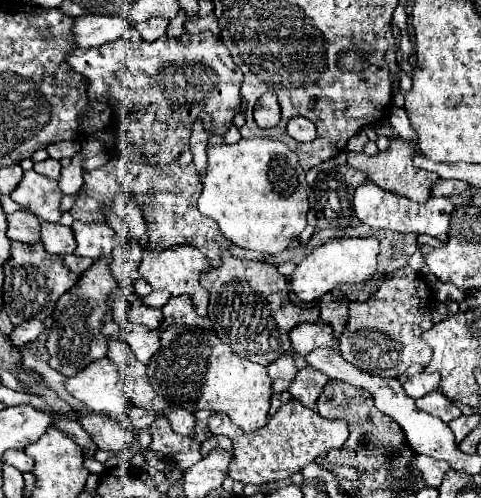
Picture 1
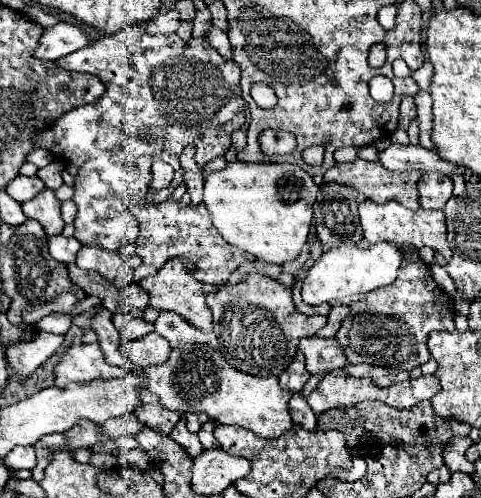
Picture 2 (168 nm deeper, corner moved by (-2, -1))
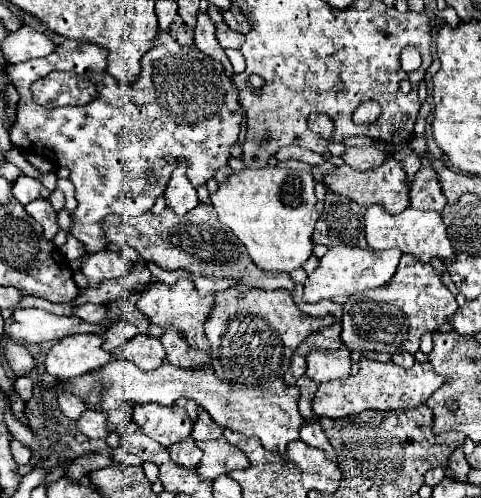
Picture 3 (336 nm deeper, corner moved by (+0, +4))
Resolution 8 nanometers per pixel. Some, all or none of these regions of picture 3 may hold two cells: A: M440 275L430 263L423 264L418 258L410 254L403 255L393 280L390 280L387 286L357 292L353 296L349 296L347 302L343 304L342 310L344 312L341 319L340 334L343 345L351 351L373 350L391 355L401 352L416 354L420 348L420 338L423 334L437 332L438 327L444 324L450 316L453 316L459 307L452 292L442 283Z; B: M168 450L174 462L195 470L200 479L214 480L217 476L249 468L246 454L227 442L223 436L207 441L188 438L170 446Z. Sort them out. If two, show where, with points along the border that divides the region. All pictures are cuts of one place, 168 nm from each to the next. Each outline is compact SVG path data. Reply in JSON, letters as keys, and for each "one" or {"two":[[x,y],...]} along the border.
{"A":"one","B":{"two":[[195,441],[195,445],[201,451],[201,457],[196,469]]}}

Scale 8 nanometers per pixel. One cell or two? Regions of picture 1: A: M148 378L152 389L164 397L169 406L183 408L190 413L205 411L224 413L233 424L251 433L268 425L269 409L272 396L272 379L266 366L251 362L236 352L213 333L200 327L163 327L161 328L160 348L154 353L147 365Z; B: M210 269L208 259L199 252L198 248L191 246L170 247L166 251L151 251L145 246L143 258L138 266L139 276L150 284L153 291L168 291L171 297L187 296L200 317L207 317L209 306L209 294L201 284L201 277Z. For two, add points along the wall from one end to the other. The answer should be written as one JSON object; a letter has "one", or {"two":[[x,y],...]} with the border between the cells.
{"A":"one","B":"one"}

